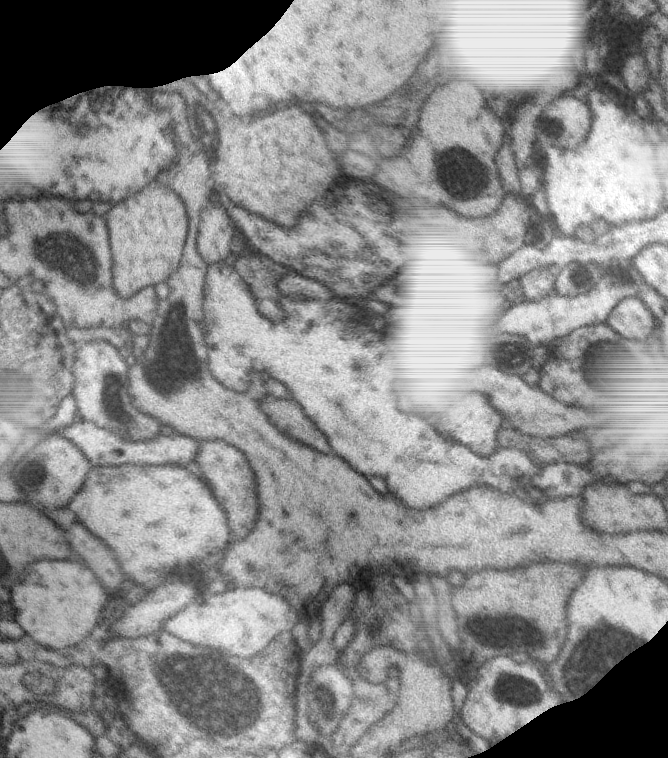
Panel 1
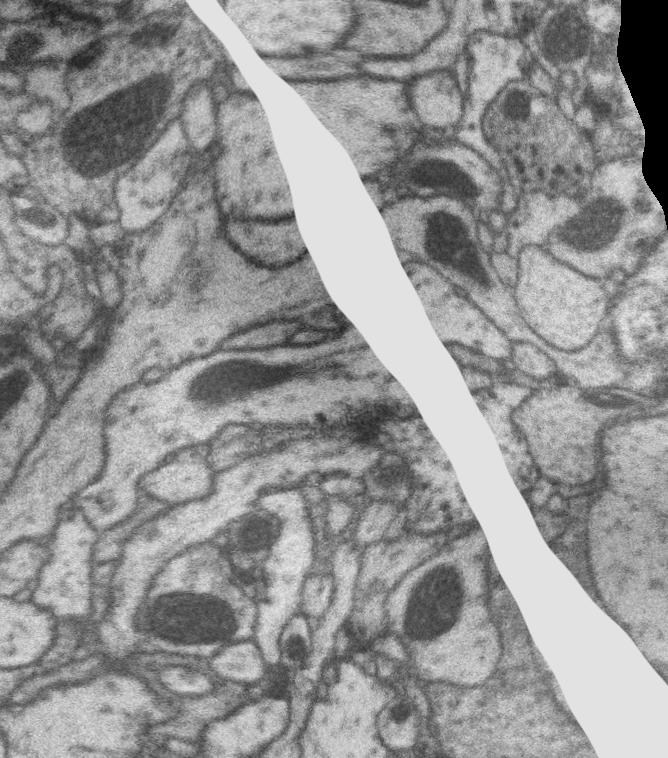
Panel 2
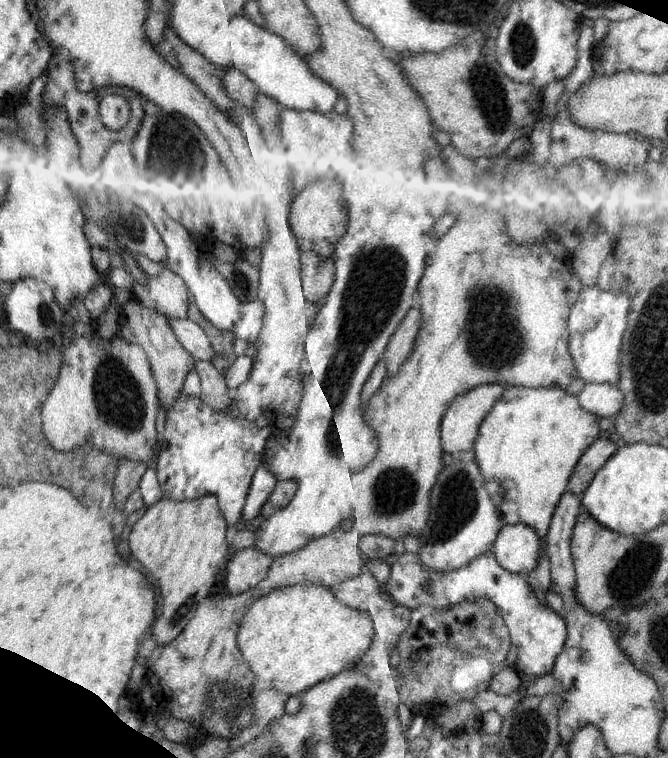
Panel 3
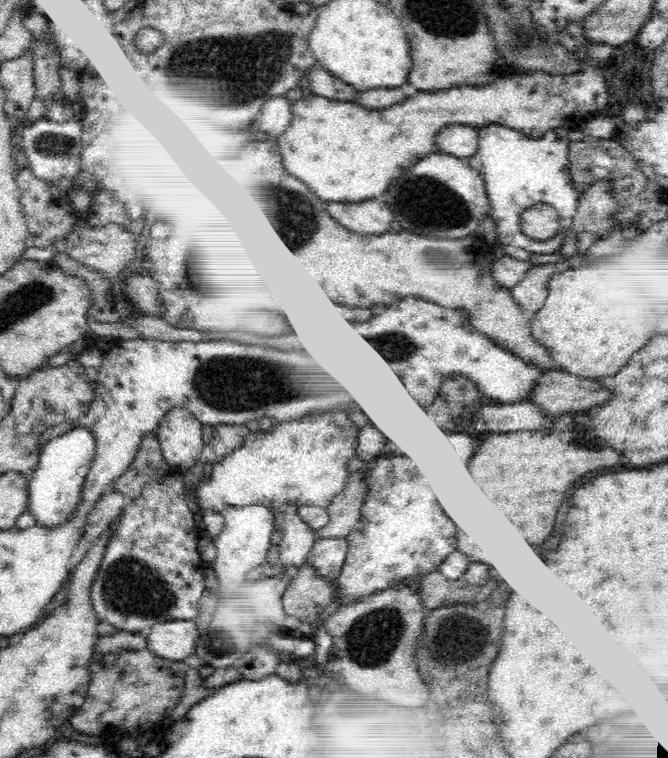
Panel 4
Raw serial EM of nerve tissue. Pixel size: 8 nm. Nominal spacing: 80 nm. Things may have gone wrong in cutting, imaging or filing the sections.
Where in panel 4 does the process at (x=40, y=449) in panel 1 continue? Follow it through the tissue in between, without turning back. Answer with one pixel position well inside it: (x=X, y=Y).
(x=459, y=141)

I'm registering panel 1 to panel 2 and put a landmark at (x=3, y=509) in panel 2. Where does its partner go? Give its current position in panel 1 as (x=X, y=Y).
(x=569, y=561)

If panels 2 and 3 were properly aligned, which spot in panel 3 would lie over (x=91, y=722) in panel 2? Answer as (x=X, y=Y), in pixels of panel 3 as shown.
(x=94, y=20)

